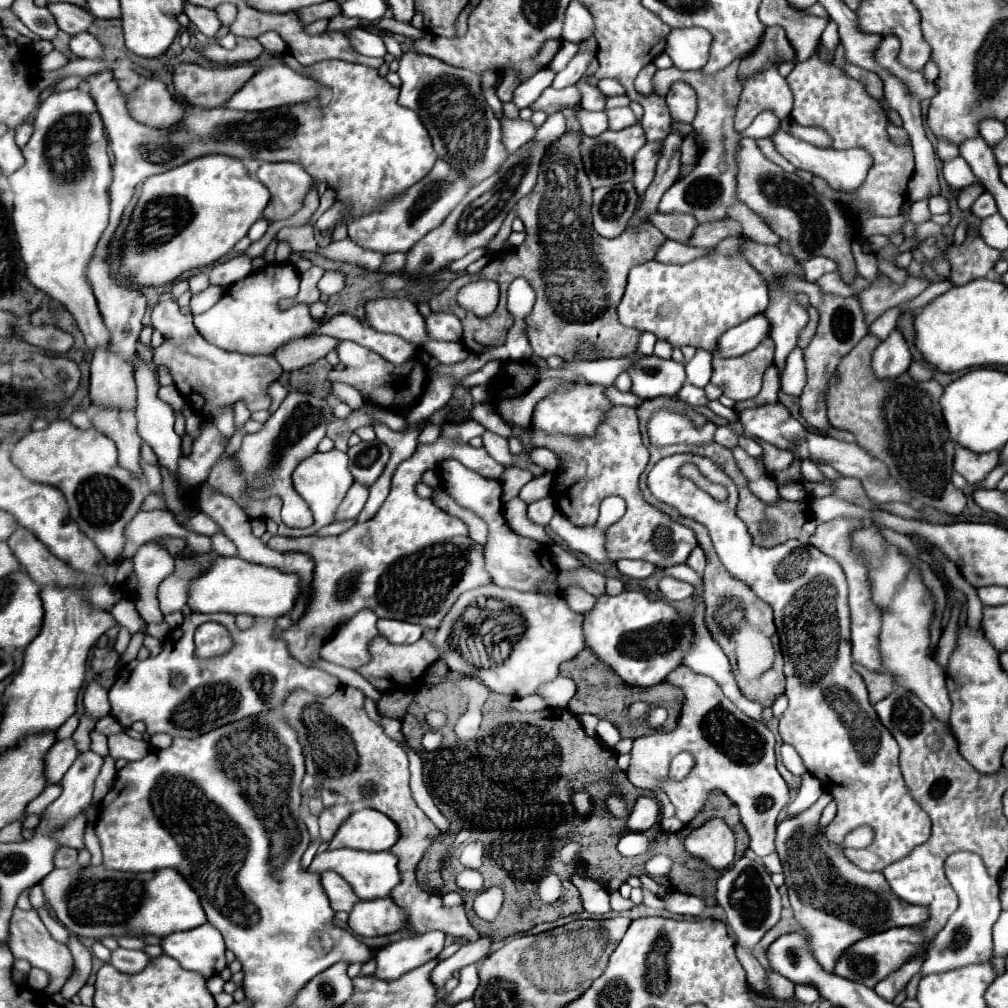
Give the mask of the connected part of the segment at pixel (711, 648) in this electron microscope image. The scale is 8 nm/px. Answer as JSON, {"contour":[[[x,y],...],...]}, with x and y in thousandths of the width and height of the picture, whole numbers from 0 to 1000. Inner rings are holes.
{"contour":[[[692,604],[688,610],[687,610],[687,622],[690,626],[688,630],[688,638],[687,638],[687,644],[681,648],[681,654],[679,654],[679,660],[685,662],[687,666],[690,668],[696,668],[696,670],[702,670],[702,672],[708,672],[712,676],[712,680],[716,682],[718,689],[722,693],[726,693],[730,697],[730,701],[734,701],[742,711],[750,713],[750,715],[758,715],[756,713],[756,705],[758,701],[750,695],[742,695],[732,680],[730,680],[730,674],[726,670],[726,662],[722,658],[722,652],[718,650],[716,642],[704,632],[704,628],[700,626],[698,622],[698,614],[696,614],[696,606]]]}

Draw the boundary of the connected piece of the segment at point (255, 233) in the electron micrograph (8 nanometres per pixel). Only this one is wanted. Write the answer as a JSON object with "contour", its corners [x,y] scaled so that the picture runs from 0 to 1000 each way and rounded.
{"contour":[[[256,217],[250,225],[248,225],[248,229],[246,229],[246,237],[252,241],[252,239],[256,239],[262,231],[264,231],[264,227],[266,227],[266,221],[262,219],[262,217]]]}

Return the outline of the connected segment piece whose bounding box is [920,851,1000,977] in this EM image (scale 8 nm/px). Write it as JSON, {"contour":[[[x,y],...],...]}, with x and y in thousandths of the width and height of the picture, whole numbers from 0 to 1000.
{"contour":[[[952,844],[944,846],[938,852],[938,870],[942,872],[948,888],[950,888],[950,902],[944,906],[937,922],[927,930],[925,938],[921,939],[919,953],[915,955],[915,969],[925,965],[935,965],[942,961],[956,959],[960,955],[976,955],[984,951],[984,918],[992,908],[992,878],[986,870],[980,868],[980,862],[972,848]]]}

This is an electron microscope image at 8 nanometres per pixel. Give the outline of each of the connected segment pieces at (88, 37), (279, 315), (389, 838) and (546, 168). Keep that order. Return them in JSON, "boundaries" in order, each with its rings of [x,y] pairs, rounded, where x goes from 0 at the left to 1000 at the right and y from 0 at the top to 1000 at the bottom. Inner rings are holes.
{"boundaries":[[[[87,32],[72,36],[69,40],[68,47],[70,52],[79,58],[93,59],[103,56],[100,44]]],[[[266,261],[258,269],[252,269],[226,285],[210,307],[192,314],[192,322],[204,338],[220,346],[238,348],[240,352],[272,352],[280,342],[304,334],[315,324],[304,303],[292,303],[284,309],[276,307],[278,297],[296,293],[296,283],[298,271],[290,261]]],[[[373,803],[351,805],[333,824],[327,842],[347,840],[359,844],[385,844],[395,834],[393,816]]],[[[560,132],[544,146],[530,189],[512,203],[512,215],[522,223],[522,239],[514,245],[494,249],[474,273],[456,273],[438,291],[427,297],[429,309],[448,309],[456,314],[460,322],[460,342],[468,350],[480,350],[500,340],[500,334],[510,320],[508,311],[502,305],[502,287],[512,275],[520,275],[532,291],[532,301],[520,316],[528,354],[544,356],[554,352],[560,358],[573,358],[603,356],[631,348],[635,328],[619,324],[613,318],[611,305],[619,293],[623,269],[645,259],[661,235],[645,219],[619,229],[611,237],[601,237],[589,229],[585,213],[587,184],[577,166],[573,148],[575,136],[577,132]],[[474,277],[492,279],[496,285],[494,305],[488,313],[478,316],[470,316],[468,311],[462,311],[452,301],[454,289],[462,281]],[[575,338],[587,340],[587,350],[583,354],[573,352]]]]}

